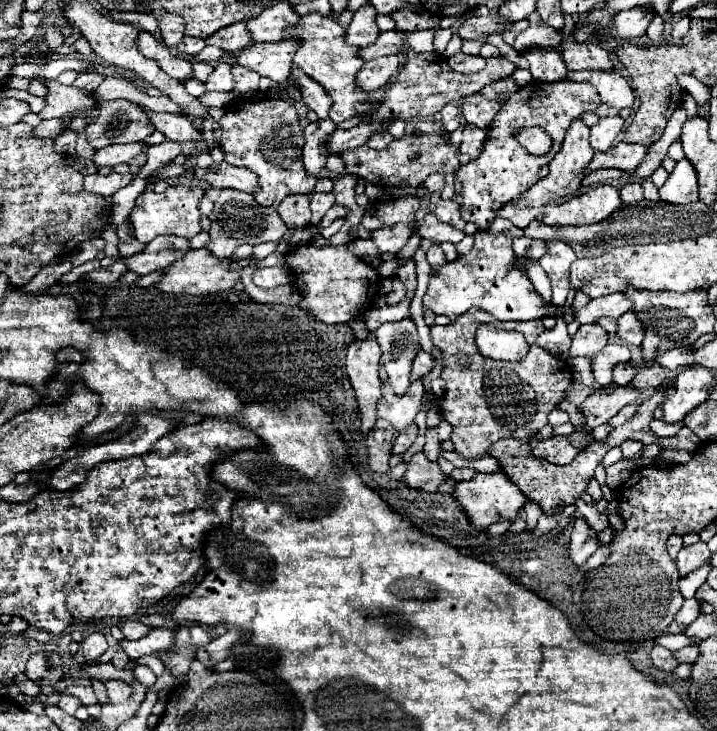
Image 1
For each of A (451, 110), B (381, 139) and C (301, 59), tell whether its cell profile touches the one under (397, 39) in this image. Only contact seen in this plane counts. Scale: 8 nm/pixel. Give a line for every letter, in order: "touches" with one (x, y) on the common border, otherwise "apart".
A: apart
B: apart
C: touches (360, 55)

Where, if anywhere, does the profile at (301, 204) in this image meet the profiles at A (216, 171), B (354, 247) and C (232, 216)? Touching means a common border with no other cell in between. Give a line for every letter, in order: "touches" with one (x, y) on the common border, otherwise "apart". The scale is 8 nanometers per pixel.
A: apart
B: apart
C: touches (281, 219)

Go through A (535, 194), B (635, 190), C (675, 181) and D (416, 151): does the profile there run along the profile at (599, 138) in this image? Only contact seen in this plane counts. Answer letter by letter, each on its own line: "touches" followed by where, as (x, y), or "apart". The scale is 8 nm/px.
A: touches (589, 142)
B: apart
C: apart
D: apart

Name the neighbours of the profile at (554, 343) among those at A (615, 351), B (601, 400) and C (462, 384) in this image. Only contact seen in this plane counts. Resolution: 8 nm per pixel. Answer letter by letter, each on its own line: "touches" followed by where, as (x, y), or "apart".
A: apart
B: apart
C: touches (546, 349)

